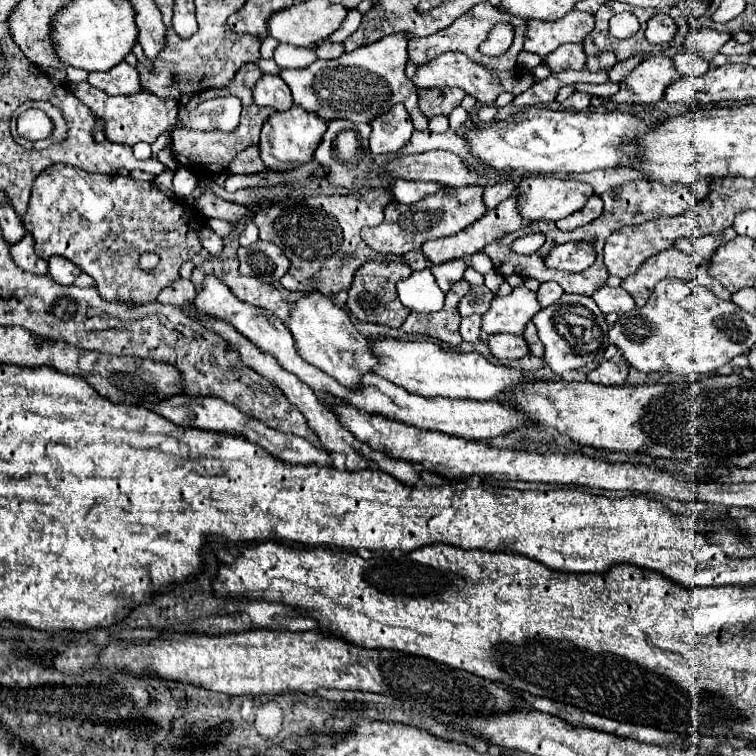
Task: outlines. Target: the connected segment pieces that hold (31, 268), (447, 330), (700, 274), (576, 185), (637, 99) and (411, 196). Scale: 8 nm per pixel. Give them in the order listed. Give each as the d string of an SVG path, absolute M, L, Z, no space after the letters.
M25 235L19 243L11 245L9 253L11 253L13 261L23 271L29 271L29 273L47 273L47 261L43 261L41 257L35 255L35 251L33 251L33 237L31 235Z
M457 281L451 291L445 295L445 305L439 313L409 313L409 317L403 323L403 331L405 333L421 333L421 335L429 335L435 339L445 341L451 347L461 345L461 335L459 335L459 311L457 311L457 303L461 301L461 297L469 291L469 283L467 281Z
M669 247L667 251L663 251L663 253L657 253L657 255L649 257L649 259L647 259L647 261L639 267L639 271L635 271L635 275L631 275L631 277L627 277L627 279L623 279L623 281L621 281L621 287L629 291L629 295L635 299L637 307L643 307L643 305L647 303L649 295L653 293L655 283L657 283L657 281L661 281L663 277L691 279L691 281L695 281L695 283L699 283L699 285L707 287L707 289L709 289L711 293L715 293L719 299L729 299L729 297L731 297L731 293L729 293L729 291L727 291L727 289L725 289L719 281L715 281L713 277L709 277L707 267L709 267L709 263L707 263L705 259L695 257L695 255L687 255L687 253L683 253L683 251L675 249L675 247Z
M525 177L517 183L517 201L519 213L523 219L533 221L557 221L575 211L579 211L587 199L593 195L593 189L587 183L573 181L573 179L551 179L551 177Z
M649 55L621 81L619 93L611 99L615 103L657 103L663 99L665 89L679 77L671 57Z
M393 181L391 183L391 191L395 195L395 199L399 203L405 203L405 205L411 205L411 203L417 203L419 199L427 197L427 195L433 195L435 191L439 191L443 185L439 183L423 183L423 181Z

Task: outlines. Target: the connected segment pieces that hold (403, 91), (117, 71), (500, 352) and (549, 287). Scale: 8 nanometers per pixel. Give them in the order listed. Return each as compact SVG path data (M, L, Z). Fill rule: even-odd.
M393 33L371 45L359 47L351 53L341 55L335 61L317 59L305 69L283 69L279 77L289 85L293 103L317 111L325 121L349 119L355 123L371 123L381 113L387 113L395 103L403 103L418 131L428 129L428 119L417 107L417 87L405 77L407 65L407 43L411 35Z
M119 63L105 73L89 73L87 81L107 95L131 95L141 91L139 73L129 63Z
M509 333L489 335L487 345L495 359L521 359L529 353L525 339L517 337L517 335L509 335Z
M549 281L549 283L541 283L541 287L537 289L537 301L541 307L549 307L551 303L555 303L559 297L563 295L563 289L559 283Z

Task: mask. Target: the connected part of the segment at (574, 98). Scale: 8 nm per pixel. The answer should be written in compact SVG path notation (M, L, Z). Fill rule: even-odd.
M573 93L569 99L565 99L561 103L563 109L569 109L569 111L585 111L589 107L589 101L591 101L591 95L587 93Z

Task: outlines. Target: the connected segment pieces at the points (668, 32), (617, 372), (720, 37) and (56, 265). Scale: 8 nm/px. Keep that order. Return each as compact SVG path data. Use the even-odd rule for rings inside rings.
M655 15L653 19L649 19L647 23L647 31L645 37L651 43L667 43L673 39L677 31L677 25L673 23L673 19L669 15Z
M603 361L597 369L593 369L587 375L587 379L591 383L599 383L599 385L625 385L627 369L629 369L629 365L625 361L619 361L619 363Z
M703 29L699 33L689 33L685 43L683 43L683 49L699 51L707 59L711 59L731 37L733 37L733 33L721 33L721 31L715 31L715 29Z
M51 257L49 259L49 275L59 283L59 285L73 285L75 279L79 277L81 269L77 265L73 265L69 259L65 257Z

